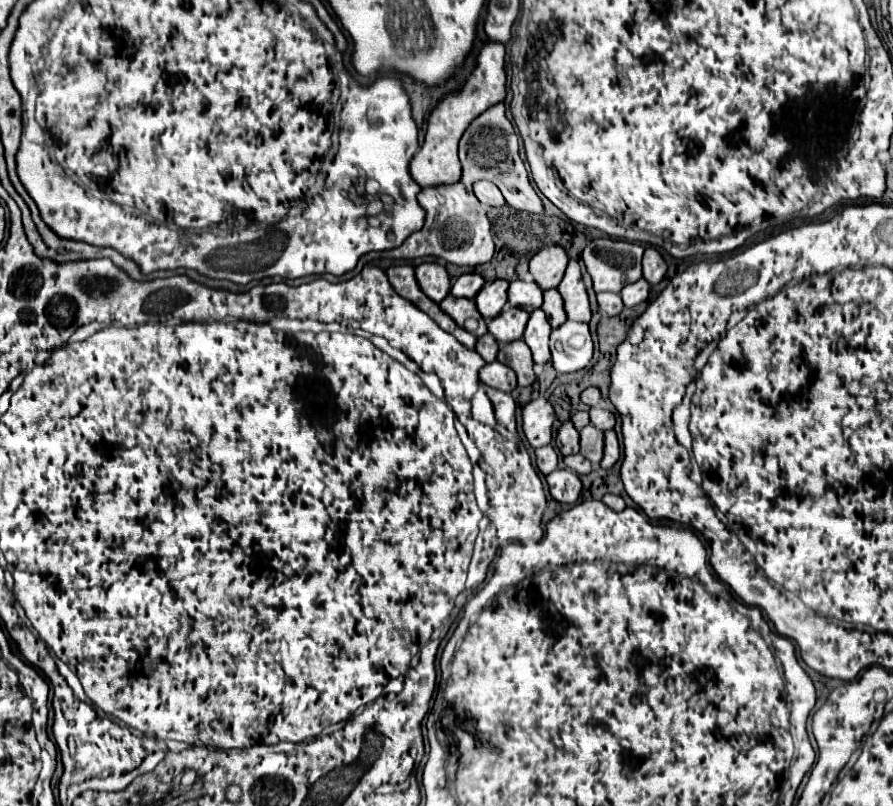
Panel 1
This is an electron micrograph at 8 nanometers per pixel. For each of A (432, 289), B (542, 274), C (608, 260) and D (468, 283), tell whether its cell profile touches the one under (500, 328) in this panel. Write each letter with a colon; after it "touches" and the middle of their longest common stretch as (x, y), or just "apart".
A: apart
B: apart
C: apart
D: apart

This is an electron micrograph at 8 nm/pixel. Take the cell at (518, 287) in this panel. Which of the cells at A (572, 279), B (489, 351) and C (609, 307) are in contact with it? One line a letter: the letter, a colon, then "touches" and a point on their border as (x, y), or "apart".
A: apart
B: apart
C: apart

